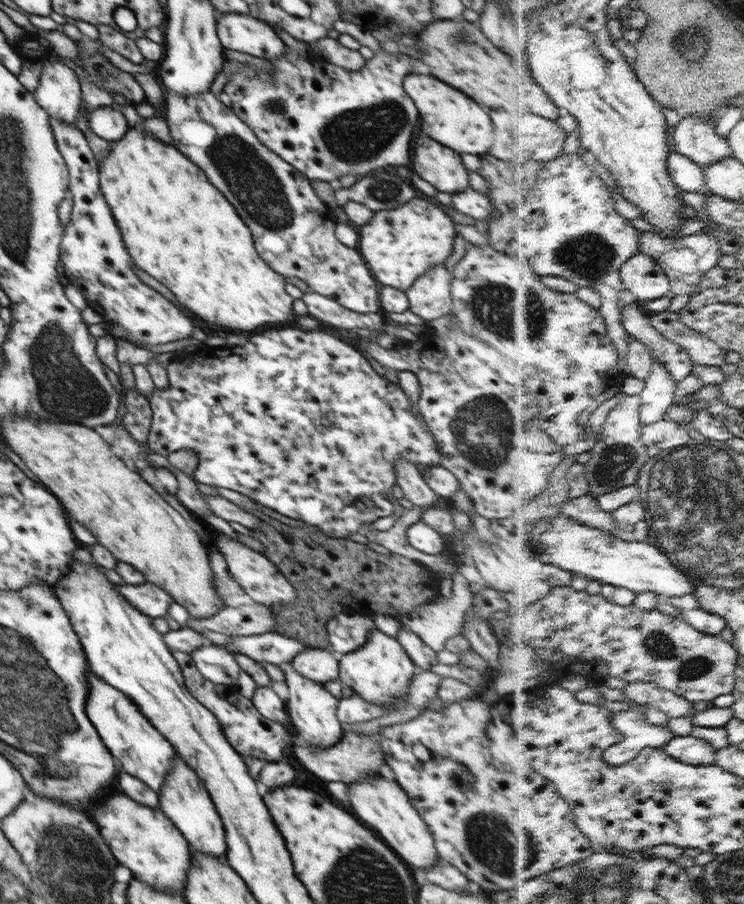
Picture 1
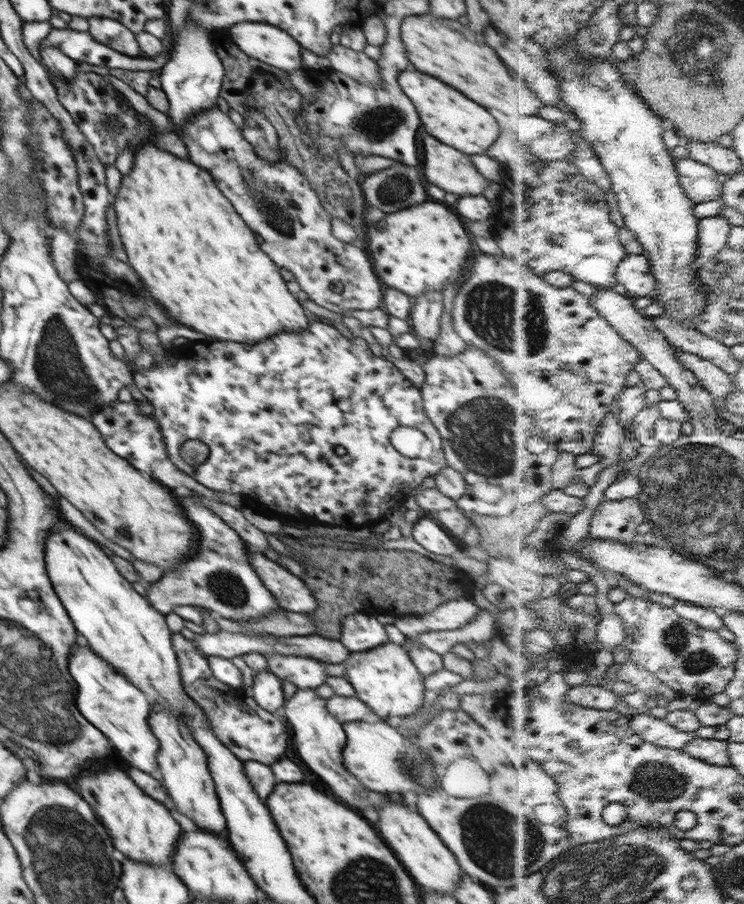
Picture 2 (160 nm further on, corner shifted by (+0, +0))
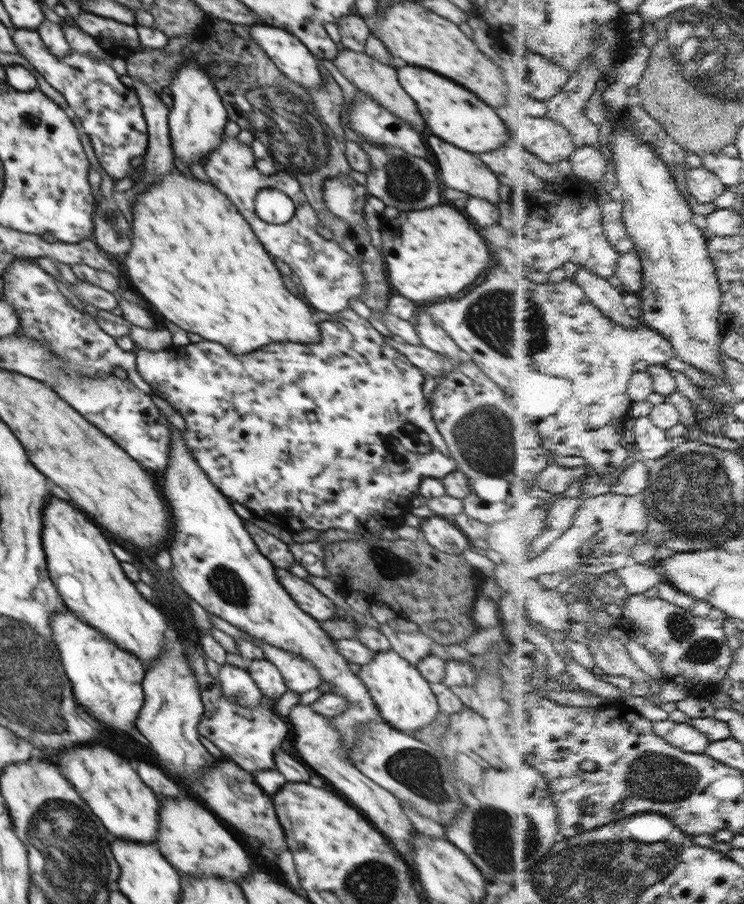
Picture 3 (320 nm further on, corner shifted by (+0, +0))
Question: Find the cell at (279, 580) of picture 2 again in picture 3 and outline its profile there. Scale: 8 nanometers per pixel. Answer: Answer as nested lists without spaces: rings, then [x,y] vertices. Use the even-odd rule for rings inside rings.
[[[275,569],[274,572],[278,576],[278,581],[285,586],[286,592],[302,612],[306,612],[319,622],[335,618],[334,604],[311,583],[294,576],[290,570]]]

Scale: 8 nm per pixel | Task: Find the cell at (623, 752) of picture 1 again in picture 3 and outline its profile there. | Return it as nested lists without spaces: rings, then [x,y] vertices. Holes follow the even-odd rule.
[[[672,720],[655,722],[657,733],[667,738],[674,746],[682,747],[682,750],[694,751],[706,754],[713,740],[692,722],[678,723]]]

